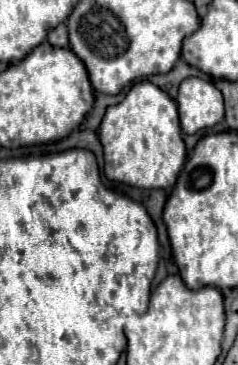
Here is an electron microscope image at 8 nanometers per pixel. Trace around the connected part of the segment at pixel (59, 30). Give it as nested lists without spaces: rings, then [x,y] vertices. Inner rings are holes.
[[[60,23],[60,27],[56,27],[48,33],[48,43],[56,45],[56,47],[68,47],[68,29],[64,23]]]

